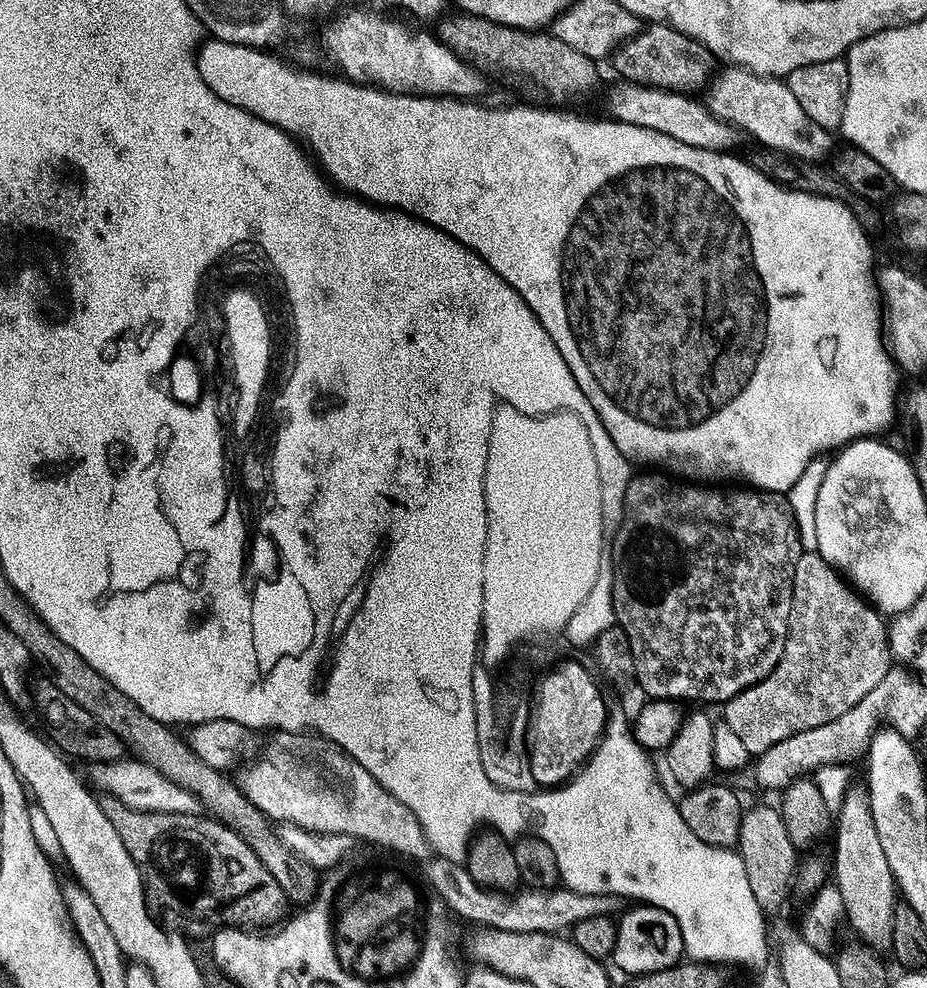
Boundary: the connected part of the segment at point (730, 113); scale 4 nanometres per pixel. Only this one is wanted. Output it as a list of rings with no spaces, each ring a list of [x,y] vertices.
[[[735,66],[724,71],[728,72],[720,72],[706,92],[706,107],[719,120],[740,129],[745,137],[753,136],[765,149],[788,158],[824,162],[833,155],[833,133],[814,122],[814,118],[810,118],[810,114],[798,106],[798,98],[790,94],[783,79],[759,76],[757,72],[745,72],[743,68]]]

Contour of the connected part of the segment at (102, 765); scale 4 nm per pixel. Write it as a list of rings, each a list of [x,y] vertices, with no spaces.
[[[121,758],[119,760],[105,760],[91,765],[93,789],[101,788],[105,797],[121,800],[128,808],[134,811],[159,812],[168,816],[192,816],[201,811],[199,798],[188,790],[182,789],[170,778],[164,777],[156,769],[133,758]]]

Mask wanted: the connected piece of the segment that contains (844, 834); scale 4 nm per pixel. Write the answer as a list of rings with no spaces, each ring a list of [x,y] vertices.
[[[849,791],[836,814],[834,837],[836,848],[832,853],[832,876],[844,900],[847,925],[857,932],[867,947],[876,952],[891,949],[895,908],[898,903],[898,891],[893,874],[888,866],[886,855],[881,847],[876,826],[871,818],[871,808],[865,791]]]

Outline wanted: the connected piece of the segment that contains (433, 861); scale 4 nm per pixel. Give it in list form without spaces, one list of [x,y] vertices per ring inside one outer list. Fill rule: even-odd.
[[[433,855],[423,861],[424,876],[428,879],[427,887],[443,900],[453,917],[461,916],[469,920],[469,925],[484,928],[497,928],[511,932],[546,932],[560,934],[571,929],[573,925],[595,915],[615,917],[623,913],[626,908],[623,895],[610,894],[582,894],[571,892],[563,886],[551,890],[524,890],[513,894],[508,890],[484,888],[474,878],[470,878],[467,867],[463,863],[447,860],[445,856]]]

